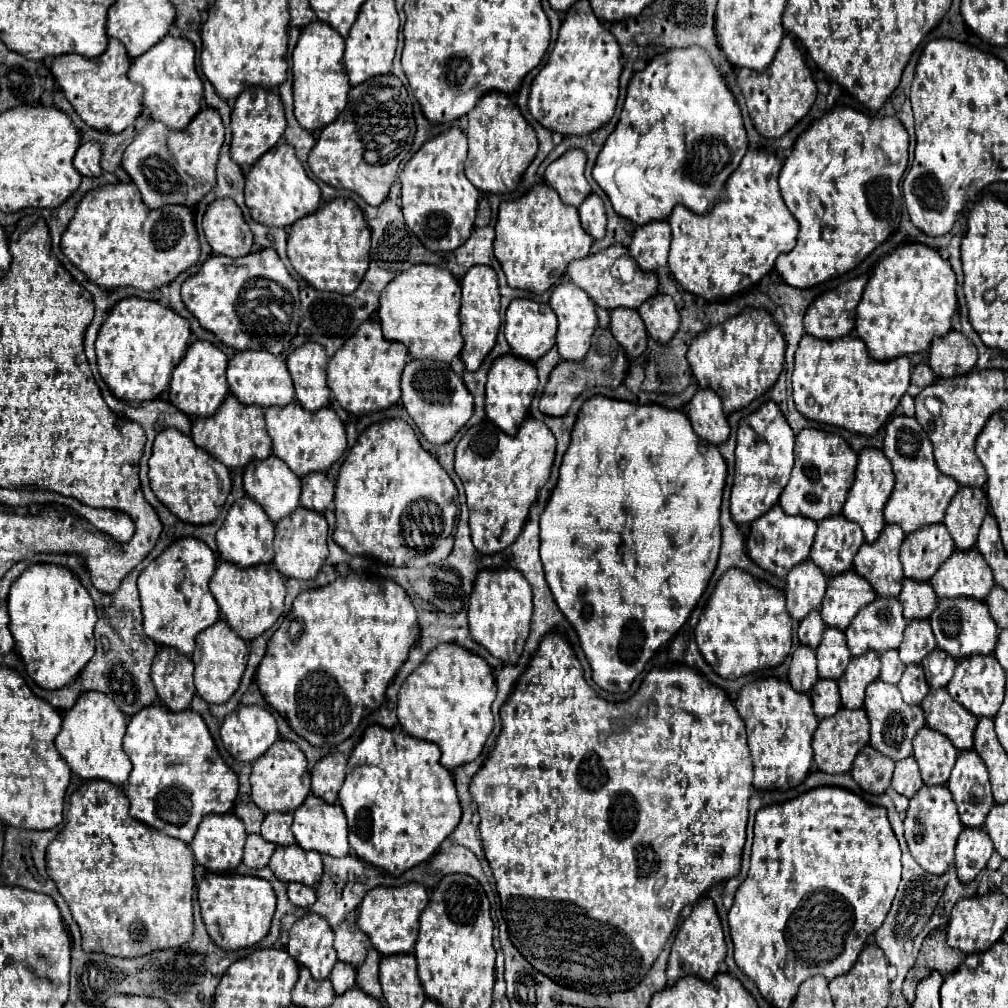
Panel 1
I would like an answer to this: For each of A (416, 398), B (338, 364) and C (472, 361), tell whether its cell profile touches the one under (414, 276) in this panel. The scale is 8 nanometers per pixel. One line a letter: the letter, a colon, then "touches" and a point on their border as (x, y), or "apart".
A: touches (430, 359)
B: touches (392, 339)
C: touches (458, 317)

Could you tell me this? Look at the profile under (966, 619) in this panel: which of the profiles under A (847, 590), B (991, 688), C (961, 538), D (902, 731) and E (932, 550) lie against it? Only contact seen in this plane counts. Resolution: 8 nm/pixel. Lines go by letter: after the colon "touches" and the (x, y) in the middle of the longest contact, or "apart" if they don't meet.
A: apart
B: touches (974, 654)
C: apart
D: apart
E: apart

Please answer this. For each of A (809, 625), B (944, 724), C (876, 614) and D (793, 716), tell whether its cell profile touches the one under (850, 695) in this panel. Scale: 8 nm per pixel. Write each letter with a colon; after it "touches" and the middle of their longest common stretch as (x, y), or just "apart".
A: apart
B: apart
C: touches (867, 651)
D: apart

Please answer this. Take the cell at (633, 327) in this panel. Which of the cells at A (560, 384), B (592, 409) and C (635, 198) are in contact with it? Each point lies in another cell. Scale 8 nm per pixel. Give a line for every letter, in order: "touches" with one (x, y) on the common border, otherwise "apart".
A: touches (618, 343)
B: apart
C: apart

